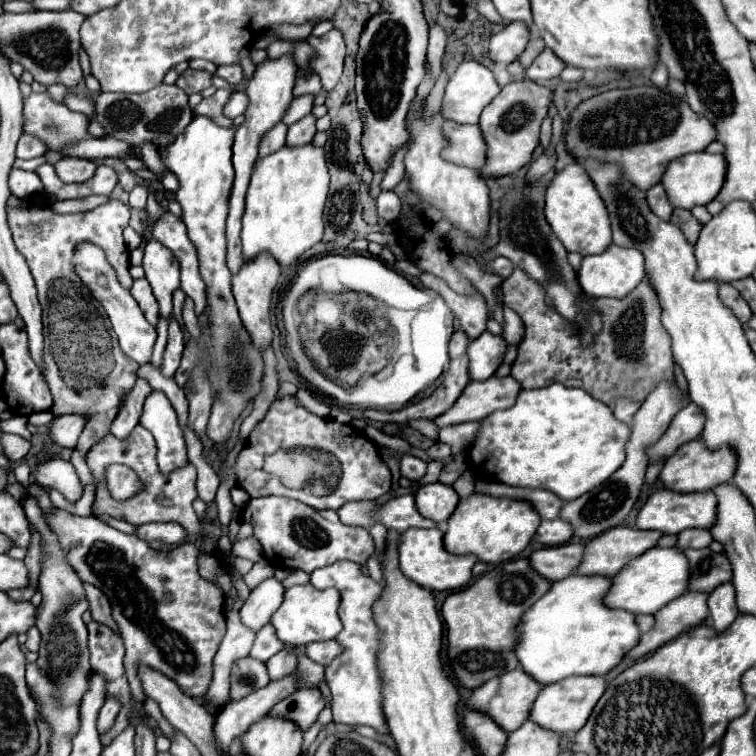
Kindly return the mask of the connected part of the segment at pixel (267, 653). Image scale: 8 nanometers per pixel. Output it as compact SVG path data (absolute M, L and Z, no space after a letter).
M268 624L266 628L262 628L256 634L256 640L254 640L254 646L250 650L250 656L260 660L260 662L266 662L268 658L272 658L282 648L284 648L284 644L274 636L274 628L270 628L270 624Z

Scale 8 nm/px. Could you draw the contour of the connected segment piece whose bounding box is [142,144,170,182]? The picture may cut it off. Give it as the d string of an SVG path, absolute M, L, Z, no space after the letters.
M144 144L142 154L144 154L144 164L148 166L148 170L152 170L152 172L156 174L156 180L162 182L164 174L168 174L170 170L166 168L166 164L162 164L162 158L160 158L160 154L156 152L156 146L154 146L154 144Z

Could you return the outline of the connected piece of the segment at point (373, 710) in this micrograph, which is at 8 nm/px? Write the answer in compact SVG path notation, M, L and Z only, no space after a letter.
M342 560L332 566L318 568L310 574L310 584L316 590L336 588L340 592L340 620L344 624L336 642L342 646L342 654L326 668L326 682L332 692L332 714L334 722L340 724L366 724L382 736L390 736L386 716L382 710L382 672L378 668L380 630L374 622L372 604L380 598L382 586L362 572L354 562Z

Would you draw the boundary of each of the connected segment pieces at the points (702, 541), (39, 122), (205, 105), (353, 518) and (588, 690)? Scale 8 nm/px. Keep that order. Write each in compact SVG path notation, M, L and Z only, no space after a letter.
M690 528L686 532L678 534L678 548L686 550L686 548L706 548L712 542L712 534L706 528Z
M46 92L44 94L30 94L24 100L24 120L26 120L26 128L24 132L38 136L40 140L44 140L50 150L58 150L64 152L66 156L78 156L78 158L118 158L122 154L132 154L132 148L128 144L122 144L120 140L114 138L92 138L88 134L88 118L80 112L72 112L68 110L64 104L54 102Z
M217 89L214 96L210 98L204 98L196 108L194 112L196 114L204 114L204 116L210 116L212 120L218 120L218 124L226 124L228 128L234 128L232 126L232 120L228 120L226 116L223 116L223 108L228 102L231 92L226 89Z
M398 496L388 502L376 502L376 500L358 500L358 502L346 502L338 510L340 522L346 526L360 526L360 528L372 528L374 524L384 524L390 532L404 532L408 528L436 528L438 524L432 524L432 520L420 516L420 512L414 506L414 496Z
M570 676L556 684L548 684L536 698L530 718L542 728L550 728L560 734L576 732L586 724L592 708L596 706L596 702L600 700L606 688L608 688L608 680L604 676Z

